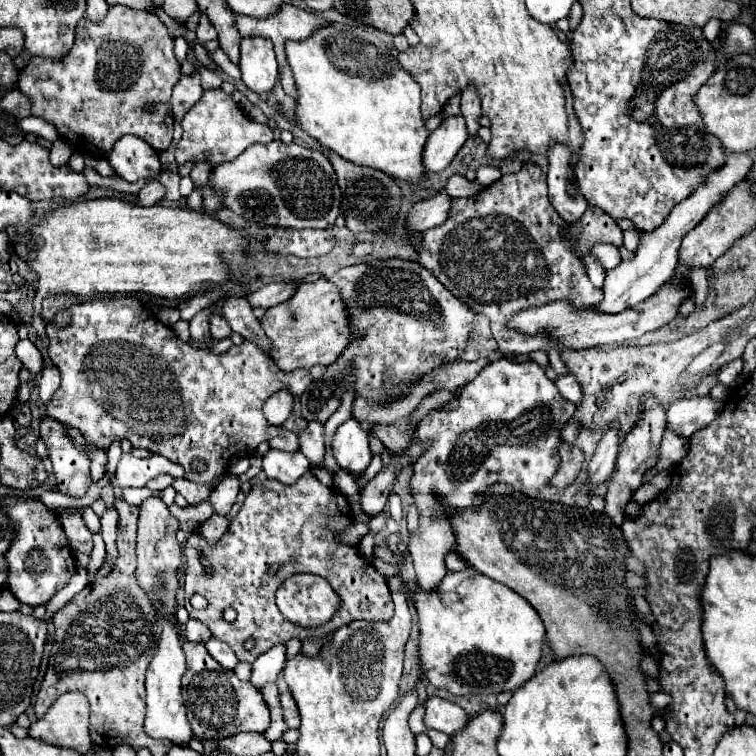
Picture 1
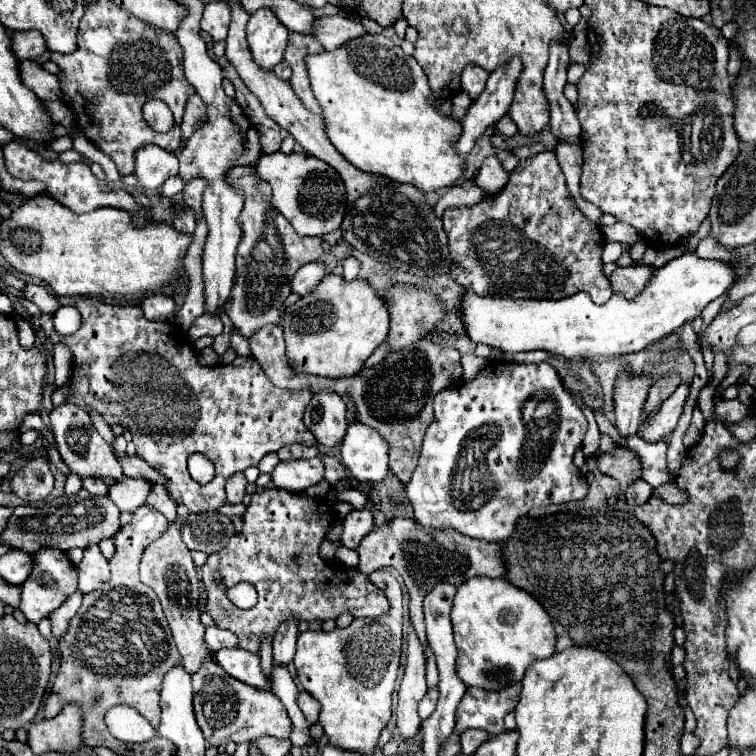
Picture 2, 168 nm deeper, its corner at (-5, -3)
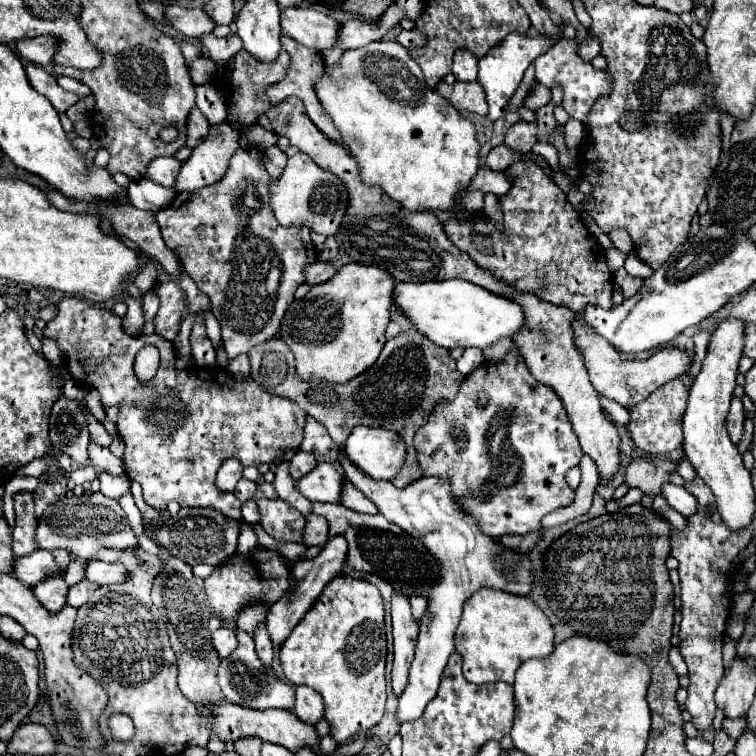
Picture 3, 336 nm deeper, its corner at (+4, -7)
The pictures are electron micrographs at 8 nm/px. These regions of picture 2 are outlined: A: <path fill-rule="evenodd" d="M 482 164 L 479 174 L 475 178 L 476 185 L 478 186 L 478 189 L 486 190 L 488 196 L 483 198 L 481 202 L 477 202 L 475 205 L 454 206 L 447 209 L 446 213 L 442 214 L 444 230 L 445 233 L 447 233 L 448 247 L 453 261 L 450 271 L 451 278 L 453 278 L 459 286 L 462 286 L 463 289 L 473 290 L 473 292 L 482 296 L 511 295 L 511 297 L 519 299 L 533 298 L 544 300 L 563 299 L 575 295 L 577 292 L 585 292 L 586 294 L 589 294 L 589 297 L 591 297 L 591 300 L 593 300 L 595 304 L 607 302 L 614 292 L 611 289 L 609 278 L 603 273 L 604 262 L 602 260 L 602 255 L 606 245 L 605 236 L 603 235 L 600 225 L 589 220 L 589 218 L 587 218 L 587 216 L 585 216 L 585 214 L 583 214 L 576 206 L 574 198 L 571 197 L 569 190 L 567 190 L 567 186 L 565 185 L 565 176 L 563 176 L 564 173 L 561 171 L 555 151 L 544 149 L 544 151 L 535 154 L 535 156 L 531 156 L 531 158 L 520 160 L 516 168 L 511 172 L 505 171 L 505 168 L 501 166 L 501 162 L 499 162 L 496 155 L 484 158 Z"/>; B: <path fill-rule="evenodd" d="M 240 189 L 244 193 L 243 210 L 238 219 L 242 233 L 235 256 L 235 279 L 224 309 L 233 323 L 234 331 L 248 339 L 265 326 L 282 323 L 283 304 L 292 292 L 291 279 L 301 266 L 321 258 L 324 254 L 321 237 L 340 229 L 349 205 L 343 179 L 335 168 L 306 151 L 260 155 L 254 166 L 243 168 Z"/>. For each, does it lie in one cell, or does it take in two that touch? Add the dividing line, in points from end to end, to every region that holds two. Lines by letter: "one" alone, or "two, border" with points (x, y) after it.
A: two, border (510, 172), (502, 188), (496, 193), (488, 195)
B: two, border (254, 166), (255, 174), (270, 187), (271, 204), (290, 225), (300, 235), (320, 237)

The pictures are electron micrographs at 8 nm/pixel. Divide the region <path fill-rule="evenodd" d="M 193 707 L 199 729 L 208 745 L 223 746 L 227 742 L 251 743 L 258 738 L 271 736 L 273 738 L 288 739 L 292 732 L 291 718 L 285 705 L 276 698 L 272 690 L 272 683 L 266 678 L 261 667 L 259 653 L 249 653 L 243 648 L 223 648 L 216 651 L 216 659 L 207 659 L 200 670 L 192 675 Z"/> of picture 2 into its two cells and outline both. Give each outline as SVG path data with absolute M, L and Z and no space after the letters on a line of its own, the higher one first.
M223 648L216 651L216 661L231 676L252 688L272 690L272 683L266 678L261 667L259 653L249 653L243 648Z
M207 659L201 665L200 670L195 675L192 675L192 687L194 692L194 714L199 729L208 745L218 747L227 744L227 742L234 742L235 744L251 743L266 736L288 739L291 735L291 718L289 718L285 705L282 704L279 698L276 698L273 692L252 688L252 686L232 678L219 666L216 659Z

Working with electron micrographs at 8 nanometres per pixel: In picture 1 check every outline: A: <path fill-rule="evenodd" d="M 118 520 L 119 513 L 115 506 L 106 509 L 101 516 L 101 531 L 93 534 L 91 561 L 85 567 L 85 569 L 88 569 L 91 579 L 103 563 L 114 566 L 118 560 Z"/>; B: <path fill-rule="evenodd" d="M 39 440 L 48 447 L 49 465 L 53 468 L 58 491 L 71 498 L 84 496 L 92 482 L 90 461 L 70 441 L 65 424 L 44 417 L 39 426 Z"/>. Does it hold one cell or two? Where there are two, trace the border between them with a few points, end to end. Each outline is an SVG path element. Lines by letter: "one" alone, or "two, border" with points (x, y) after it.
A: two, border (101, 531), (105, 549), (103, 562)
B: one

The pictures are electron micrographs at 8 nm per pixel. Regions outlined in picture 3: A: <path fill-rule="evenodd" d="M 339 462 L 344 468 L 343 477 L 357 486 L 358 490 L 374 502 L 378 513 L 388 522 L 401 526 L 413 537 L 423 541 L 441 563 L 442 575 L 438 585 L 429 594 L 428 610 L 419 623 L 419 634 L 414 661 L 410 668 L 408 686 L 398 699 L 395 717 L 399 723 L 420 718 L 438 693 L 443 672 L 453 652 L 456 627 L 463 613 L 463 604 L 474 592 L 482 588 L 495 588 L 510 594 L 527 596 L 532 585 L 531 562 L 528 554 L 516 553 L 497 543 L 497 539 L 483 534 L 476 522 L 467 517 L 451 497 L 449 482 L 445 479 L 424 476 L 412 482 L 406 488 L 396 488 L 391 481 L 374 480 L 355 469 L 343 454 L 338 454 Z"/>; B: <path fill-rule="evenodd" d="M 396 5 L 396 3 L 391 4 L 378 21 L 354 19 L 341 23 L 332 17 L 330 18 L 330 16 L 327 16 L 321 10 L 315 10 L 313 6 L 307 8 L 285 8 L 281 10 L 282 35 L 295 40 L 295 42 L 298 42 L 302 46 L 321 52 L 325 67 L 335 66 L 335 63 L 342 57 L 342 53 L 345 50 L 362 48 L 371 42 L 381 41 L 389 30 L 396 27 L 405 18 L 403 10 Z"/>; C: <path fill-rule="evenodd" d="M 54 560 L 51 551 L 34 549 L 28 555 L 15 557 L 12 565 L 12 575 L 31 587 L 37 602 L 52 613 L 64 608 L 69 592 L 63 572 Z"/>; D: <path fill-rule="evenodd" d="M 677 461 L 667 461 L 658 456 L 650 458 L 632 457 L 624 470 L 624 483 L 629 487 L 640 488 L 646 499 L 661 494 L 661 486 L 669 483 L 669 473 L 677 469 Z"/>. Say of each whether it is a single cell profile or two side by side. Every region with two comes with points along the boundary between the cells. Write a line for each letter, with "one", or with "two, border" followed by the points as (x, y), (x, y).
A: one
B: two, border (339, 23), (334, 43), (320, 51)
C: two, border (61, 572), (51, 573), (31, 587)
D: one

